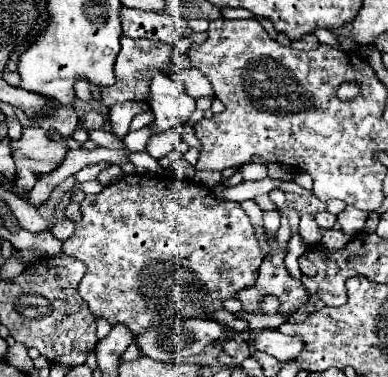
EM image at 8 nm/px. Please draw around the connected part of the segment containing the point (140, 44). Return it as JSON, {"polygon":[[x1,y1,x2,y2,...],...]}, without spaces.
{"polygon":[[121,38,121,52,115,60,115,84,103,86,99,94,99,104,103,108,111,108,115,104,133,102,133,100,149,100,151,90,149,84,155,74,171,74,175,68,173,62,173,46,161,40,147,40,147,38]]}

